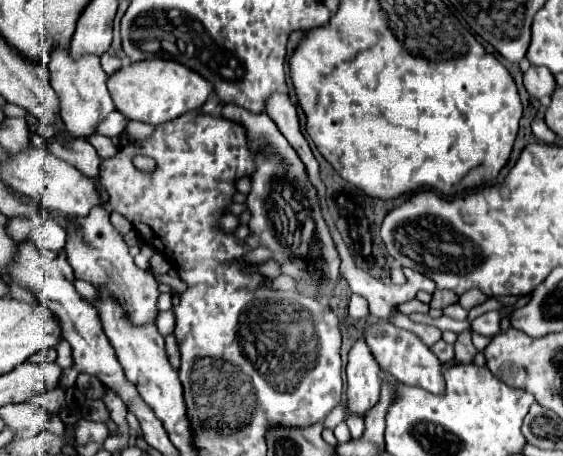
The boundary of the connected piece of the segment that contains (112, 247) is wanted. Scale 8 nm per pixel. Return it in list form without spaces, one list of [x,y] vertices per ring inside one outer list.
[[[93,208],[93,212],[85,216],[85,220],[77,220],[77,216],[71,216],[71,222],[73,226],[67,228],[67,244],[63,250],[67,262],[75,272],[75,278],[93,284],[95,288],[105,288],[109,294],[113,294],[125,310],[125,314],[129,316],[131,324],[153,324],[159,314],[159,282],[153,278],[151,272],[135,266],[123,236],[109,222],[109,212],[103,208]]]

